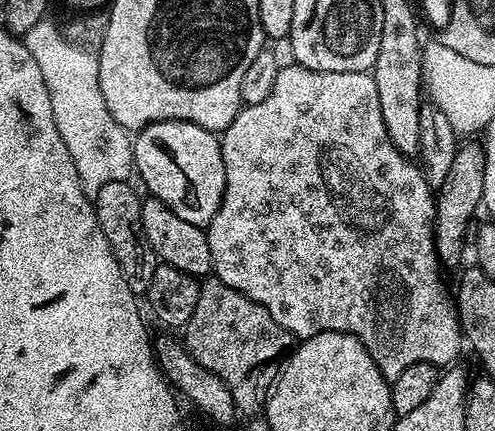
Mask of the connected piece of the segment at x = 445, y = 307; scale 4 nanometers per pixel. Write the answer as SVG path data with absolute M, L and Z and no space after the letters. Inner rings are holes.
M296 64L282 66L278 69L277 75L275 76L275 88L271 88L271 96L267 96L265 100L259 100L259 104L251 104L250 106L242 105L241 110L235 116L235 120L231 120L231 124L220 135L220 139L221 151L223 152L225 191L223 192L223 200L219 204L215 216L207 223L207 229L205 230L207 244L211 244L211 260L213 261L212 273L218 280L223 284L227 284L227 288L235 288L235 292L243 292L243 296L255 300L255 304L263 304L263 308L267 308L267 312L271 312L271 320L275 320L275 324L287 328L287 332L291 332L294 339L304 340L311 336L315 336L319 332L327 332L328 330L331 332L354 334L363 344L363 348L367 348L367 352L371 352L371 360L375 360L379 372L383 372L383 376L390 380L397 378L399 372L411 368L411 364L430 362L432 366L438 368L449 368L460 359L457 357L461 354L461 346L463 347L461 322L458 318L457 308L454 299L451 297L450 291L449 294L445 291L445 282L441 279L443 267L437 260L437 249L435 248L435 240L433 239L433 207L435 205L435 194L427 184L427 180L425 179L425 175L420 165L411 161L406 155L401 154L399 148L395 148L395 144L391 144L391 136L387 136L387 124L383 124L383 111L379 109L379 92L375 88L375 80L373 79L372 73L364 70L360 70L359 72L315 72L311 68L303 68Z

